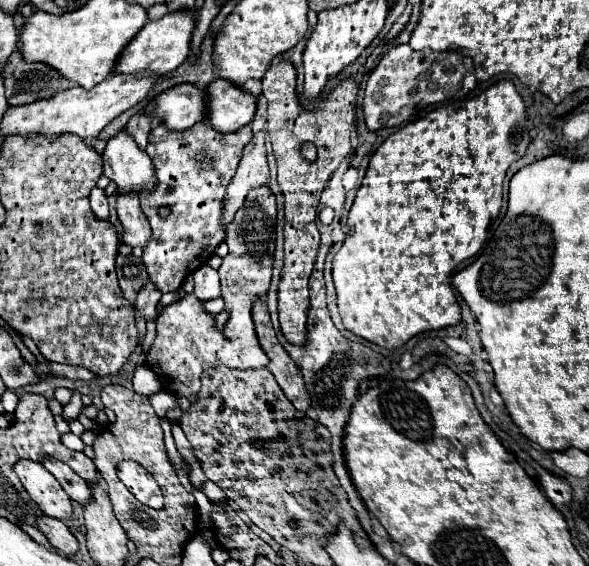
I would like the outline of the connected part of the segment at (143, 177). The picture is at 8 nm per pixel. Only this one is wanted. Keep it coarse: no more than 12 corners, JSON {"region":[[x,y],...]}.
{"region":[[119,131],[103,151],[103,175],[121,195],[151,195],[155,169]]}

